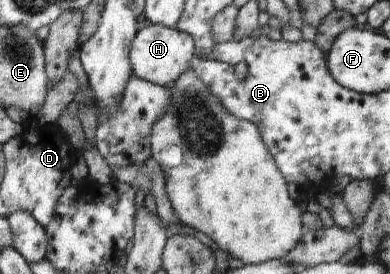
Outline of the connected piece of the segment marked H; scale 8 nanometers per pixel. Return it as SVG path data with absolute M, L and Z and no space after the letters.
M152 23L140 28L135 41L132 43L129 56L133 75L152 84L165 87L175 83L177 78L185 70L194 66L196 61L193 38L190 38L189 34L183 34L179 30Z

